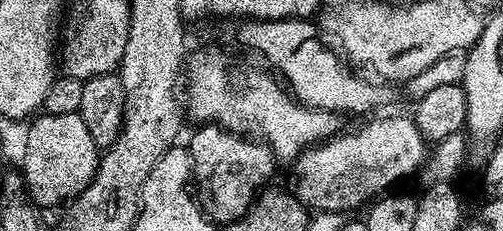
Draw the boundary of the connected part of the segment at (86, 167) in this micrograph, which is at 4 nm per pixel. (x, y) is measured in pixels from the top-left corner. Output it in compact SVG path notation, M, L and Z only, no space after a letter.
M43 114L39 118L35 124L35 148L31 144L23 148L21 176L25 181L26 195L44 210L62 200L70 201L90 186L91 179L99 168L101 152L82 116Z

